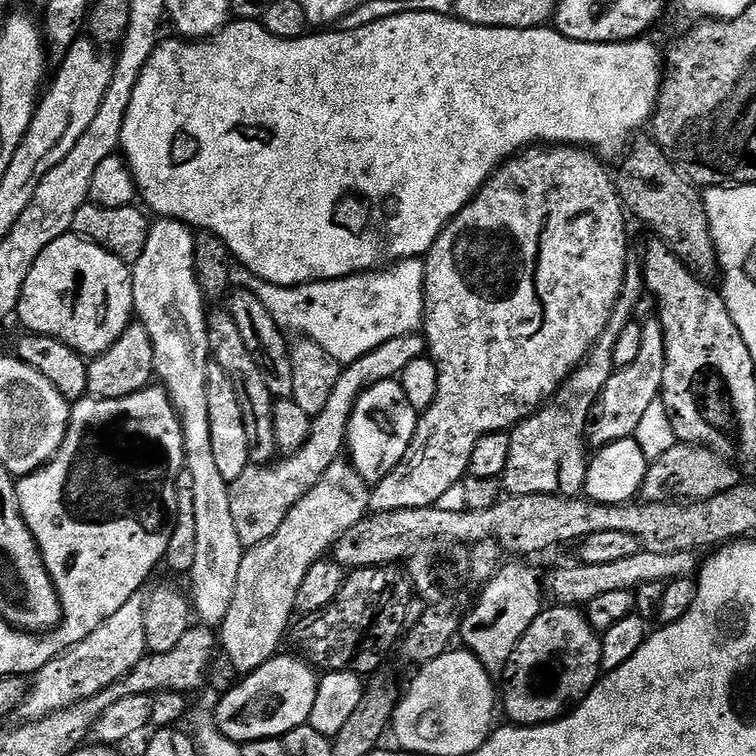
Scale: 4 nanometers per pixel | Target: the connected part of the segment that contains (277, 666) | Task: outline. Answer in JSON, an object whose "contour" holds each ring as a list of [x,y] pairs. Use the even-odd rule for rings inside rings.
{"contour":[[[284,655],[273,656],[219,697],[214,719],[226,738],[239,745],[271,736],[283,738],[290,730],[309,723],[318,683],[317,669],[299,655]]]}

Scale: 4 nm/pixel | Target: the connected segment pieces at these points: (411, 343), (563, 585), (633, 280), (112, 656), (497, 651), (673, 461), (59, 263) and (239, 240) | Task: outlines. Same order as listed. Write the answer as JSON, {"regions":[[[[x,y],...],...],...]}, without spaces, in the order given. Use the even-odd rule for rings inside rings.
{"regions":[[[[419,331],[402,334],[398,338],[390,338],[390,342],[382,342],[378,350],[370,350],[362,358],[347,365],[341,371],[338,382],[334,382],[334,390],[330,390],[330,398],[326,406],[318,415],[312,417],[310,438],[302,446],[302,450],[287,453],[283,458],[267,464],[249,463],[238,478],[228,485],[230,494],[230,514],[234,518],[234,526],[238,530],[238,538],[243,542],[245,549],[258,546],[272,538],[278,526],[290,514],[290,510],[303,498],[330,470],[332,464],[341,459],[346,448],[348,438],[348,422],[356,400],[371,384],[383,380],[396,380],[410,362],[425,355],[426,341]],[[341,452],[341,456],[340,456]]],[[[641,550],[630,558],[618,562],[609,562],[603,566],[590,566],[573,562],[569,568],[556,568],[546,576],[546,592],[553,596],[560,606],[587,606],[590,598],[598,598],[601,594],[613,590],[632,592],[646,583],[667,584],[669,580],[686,580],[695,577],[698,572],[696,552],[675,552],[674,554],[654,554]]],[[[636,266],[629,267],[608,325],[602,330],[595,346],[588,351],[587,358],[575,372],[567,376],[564,384],[557,392],[553,392],[551,400],[543,408],[539,408],[533,416],[526,417],[521,424],[511,429],[510,459],[506,462],[502,477],[502,488],[508,496],[542,494],[576,498],[583,493],[590,459],[589,453],[584,453],[584,448],[586,449],[586,433],[592,405],[612,377],[614,342],[618,342],[618,334],[622,334],[622,330],[633,323],[632,311],[635,310],[640,295],[645,295],[645,292],[641,269]]],[[[143,595],[130,598],[130,602],[126,602],[126,606],[118,610],[118,614],[106,618],[106,622],[102,622],[102,626],[98,626],[98,630],[94,630],[90,638],[82,638],[78,646],[35,673],[28,697],[19,706],[19,719],[24,722],[41,720],[54,715],[58,710],[72,708],[86,698],[94,698],[94,694],[106,690],[111,684],[117,684],[124,679],[126,673],[134,670],[134,666],[148,652],[144,601]]],[[[528,562],[505,563],[496,576],[483,585],[480,601],[476,609],[467,617],[461,619],[459,639],[464,639],[463,647],[474,653],[478,662],[490,674],[503,673],[508,665],[510,654],[518,646],[522,634],[530,630],[534,618],[538,618],[542,611],[540,592],[542,596],[542,580],[536,577],[536,572]]],[[[677,442],[673,444],[670,450],[666,450],[666,454],[662,454],[662,458],[649,463],[644,484],[640,487],[640,496],[650,504],[666,504],[679,500],[684,502],[709,500],[726,490],[736,487],[738,477],[736,477],[735,471],[737,472],[737,469],[729,461],[725,460],[723,456],[719,456],[718,453],[711,452],[704,445]]],[[[69,234],[50,242],[26,274],[18,317],[28,332],[66,342],[85,358],[102,354],[133,323],[134,282],[125,260],[81,236]]],[[[403,12],[390,18],[382,18],[370,26],[362,26],[358,30],[320,30],[317,36],[305,34],[296,40],[283,40],[274,38],[264,29],[263,23],[258,20],[233,19],[224,25],[215,36],[202,40],[189,40],[187,38],[175,38],[176,40],[161,39],[156,45],[154,54],[150,54],[150,62],[142,66],[142,75],[138,77],[138,86],[134,86],[134,94],[130,98],[130,110],[126,110],[126,122],[122,122],[122,138],[120,148],[125,160],[128,161],[130,170],[136,179],[136,191],[141,201],[145,200],[160,218],[180,220],[193,230],[212,232],[222,242],[226,242],[228,251],[248,271],[258,278],[262,278],[271,284],[278,286],[298,286],[309,284],[315,280],[337,280],[352,276],[355,272],[370,272],[383,269],[385,266],[396,263],[397,260],[415,260],[427,257],[428,251],[434,246],[438,234],[442,234],[444,227],[467,206],[476,193],[480,191],[486,181],[492,177],[492,173],[504,163],[505,160],[521,153],[526,148],[533,146],[587,146],[605,162],[615,161],[629,147],[630,141],[637,135],[640,127],[647,125],[652,119],[652,113],[656,110],[656,99],[660,93],[660,81],[662,79],[662,52],[648,41],[648,38],[636,40],[623,40],[621,44],[583,44],[566,38],[557,32],[555,27],[541,26],[539,28],[487,28],[477,24],[468,24],[464,20],[457,20],[455,15],[442,12]]]]}

